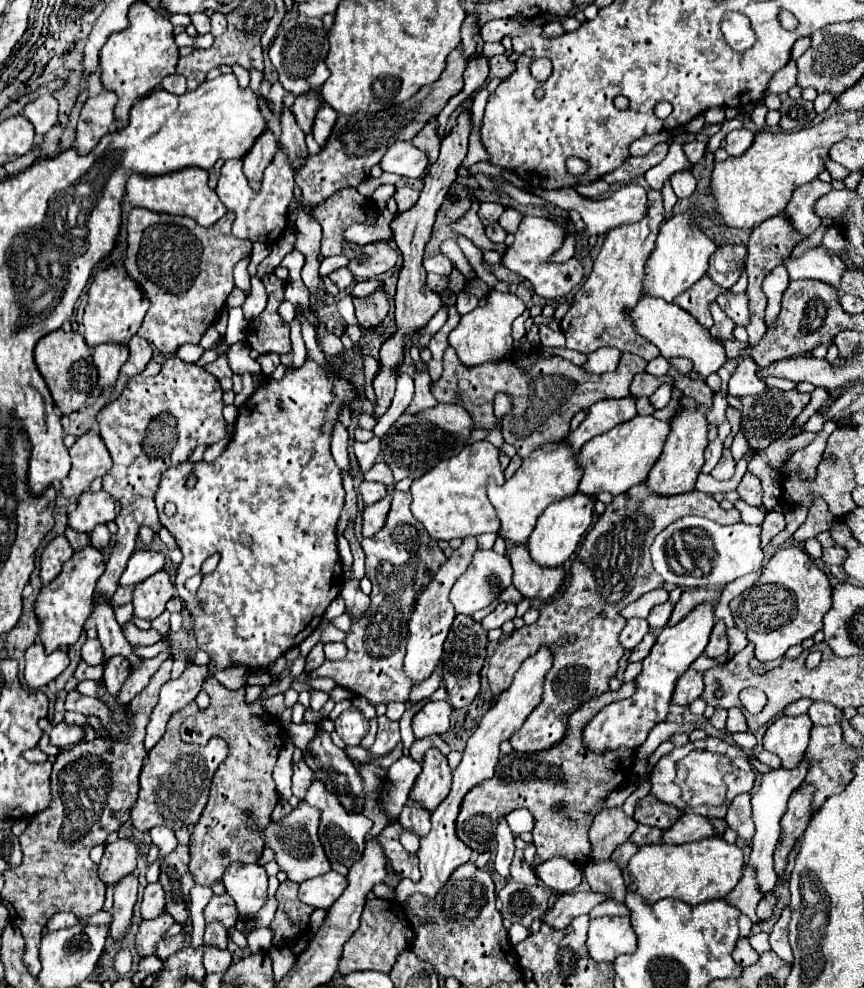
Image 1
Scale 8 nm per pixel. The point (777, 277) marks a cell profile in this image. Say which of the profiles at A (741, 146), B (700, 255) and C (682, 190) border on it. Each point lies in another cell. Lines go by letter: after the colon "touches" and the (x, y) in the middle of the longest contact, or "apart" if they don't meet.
A: apart
B: apart
C: apart

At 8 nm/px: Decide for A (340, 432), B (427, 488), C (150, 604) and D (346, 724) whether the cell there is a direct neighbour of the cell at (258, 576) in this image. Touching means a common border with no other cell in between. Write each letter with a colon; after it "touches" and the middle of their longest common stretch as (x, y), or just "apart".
A: touches (330, 449)
B: apart
C: touches (175, 588)
D: apart

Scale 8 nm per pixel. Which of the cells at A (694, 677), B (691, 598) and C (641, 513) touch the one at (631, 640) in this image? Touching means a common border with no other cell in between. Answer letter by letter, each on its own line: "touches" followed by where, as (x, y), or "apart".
A: apart
B: apart
C: touches (619, 634)

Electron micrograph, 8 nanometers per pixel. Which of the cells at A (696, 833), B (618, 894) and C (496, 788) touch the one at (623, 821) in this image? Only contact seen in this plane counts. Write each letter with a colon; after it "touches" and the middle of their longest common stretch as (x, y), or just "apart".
A: apart
B: touches (600, 861)
C: touches (588, 834)

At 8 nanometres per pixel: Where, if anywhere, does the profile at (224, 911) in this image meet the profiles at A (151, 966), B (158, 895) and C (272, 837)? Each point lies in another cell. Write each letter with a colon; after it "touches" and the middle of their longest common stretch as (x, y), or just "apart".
A: apart
B: apart
C: apart

